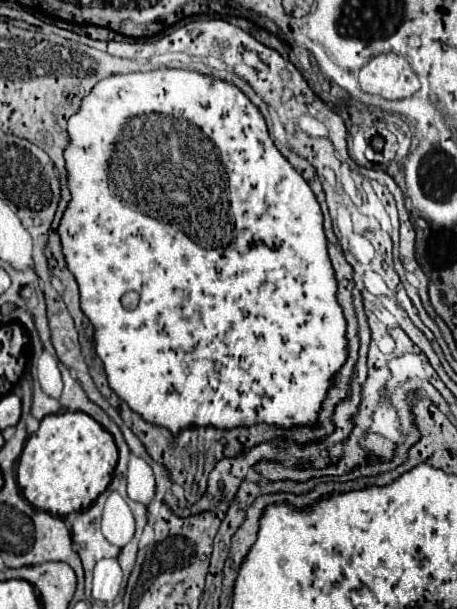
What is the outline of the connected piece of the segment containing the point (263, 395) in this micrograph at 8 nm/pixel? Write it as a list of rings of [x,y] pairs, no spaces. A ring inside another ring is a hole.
[[[157,69],[157,71],[147,71],[147,73],[129,73],[129,75],[113,75],[107,77],[103,81],[99,81],[93,91],[83,99],[83,105],[79,109],[79,113],[75,113],[69,119],[69,137],[71,143],[65,149],[65,165],[69,171],[69,191],[73,195],[63,221],[59,225],[59,235],[61,235],[61,243],[63,243],[63,253],[67,259],[67,267],[69,271],[75,275],[77,283],[79,283],[79,291],[81,291],[81,309],[83,313],[91,319],[91,323],[95,325],[95,349],[97,355],[101,357],[103,365],[105,365],[105,373],[109,379],[111,389],[115,389],[115,393],[119,397],[123,397],[123,401],[127,401],[127,405],[131,405],[131,409],[135,409],[137,413],[143,413],[143,417],[147,417],[147,421],[155,421],[155,425],[167,425],[167,429],[171,429],[171,433],[179,433],[179,429],[183,429],[183,425],[223,425],[223,429],[231,429],[231,425],[253,425],[253,423],[273,423],[273,425],[281,425],[281,427],[293,427],[293,425],[313,425],[313,421],[317,419],[317,411],[321,407],[321,401],[331,385],[331,375],[339,371],[339,367],[345,363],[345,317],[341,311],[341,305],[335,299],[337,293],[337,281],[335,281],[335,273],[331,267],[331,259],[327,255],[327,239],[323,233],[323,213],[321,207],[311,191],[311,187],[307,185],[307,181],[303,181],[303,177],[299,177],[299,171],[291,167],[291,163],[277,151],[277,147],[273,145],[269,133],[267,133],[267,125],[263,115],[259,113],[259,109],[239,91],[235,89],[235,85],[201,75],[197,71],[187,71],[187,69]],[[191,139],[199,139],[199,145],[191,145],[191,149],[199,149],[199,161],[203,161],[203,165],[167,165],[167,177],[163,177],[163,181],[159,181],[159,185],[151,185],[151,189],[147,189],[147,193],[139,193],[139,209],[135,209],[135,193],[131,193],[129,203],[119,201],[119,197],[115,197],[115,193],[111,193],[111,181],[107,181],[107,165],[109,171],[125,171],[127,177],[139,177],[139,173],[143,173],[149,165],[153,165],[159,157],[163,157],[163,153],[167,153],[167,149],[171,149],[173,145],[183,145],[189,143]],[[127,291],[135,291],[139,293],[139,303],[135,309],[125,309],[121,305],[121,297]]]

